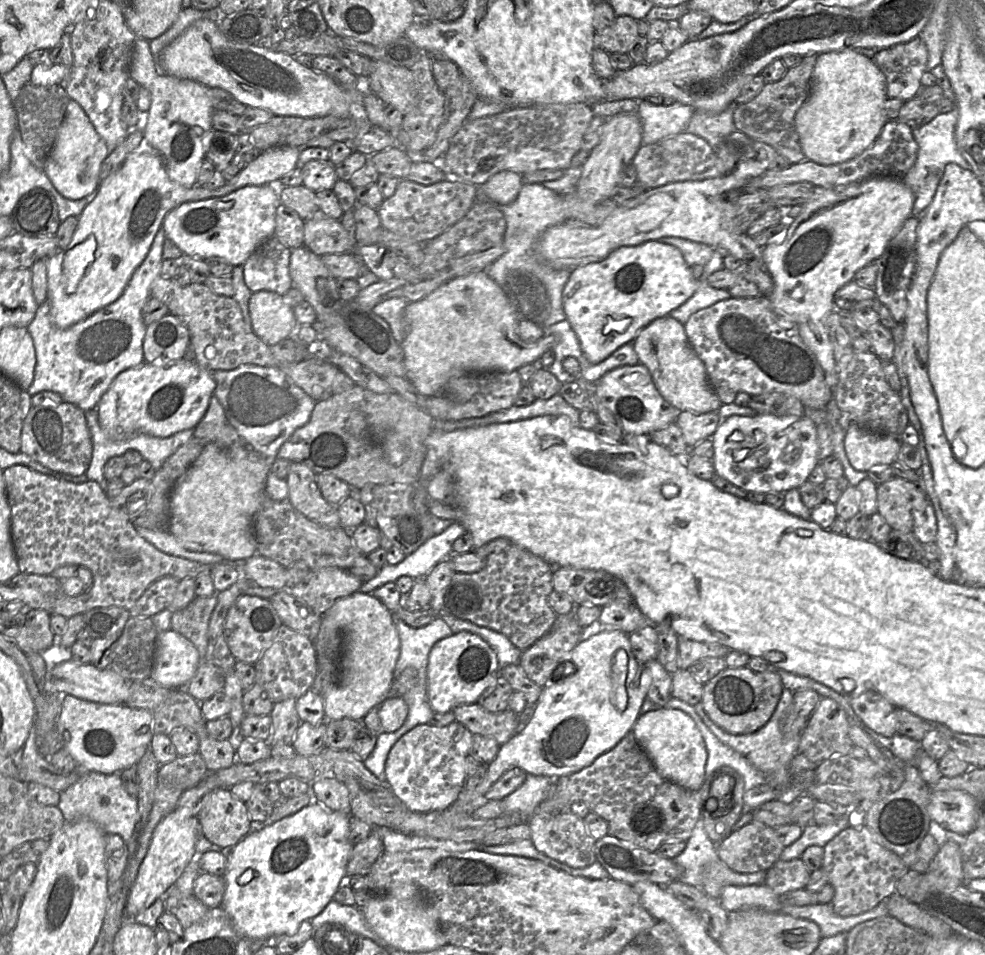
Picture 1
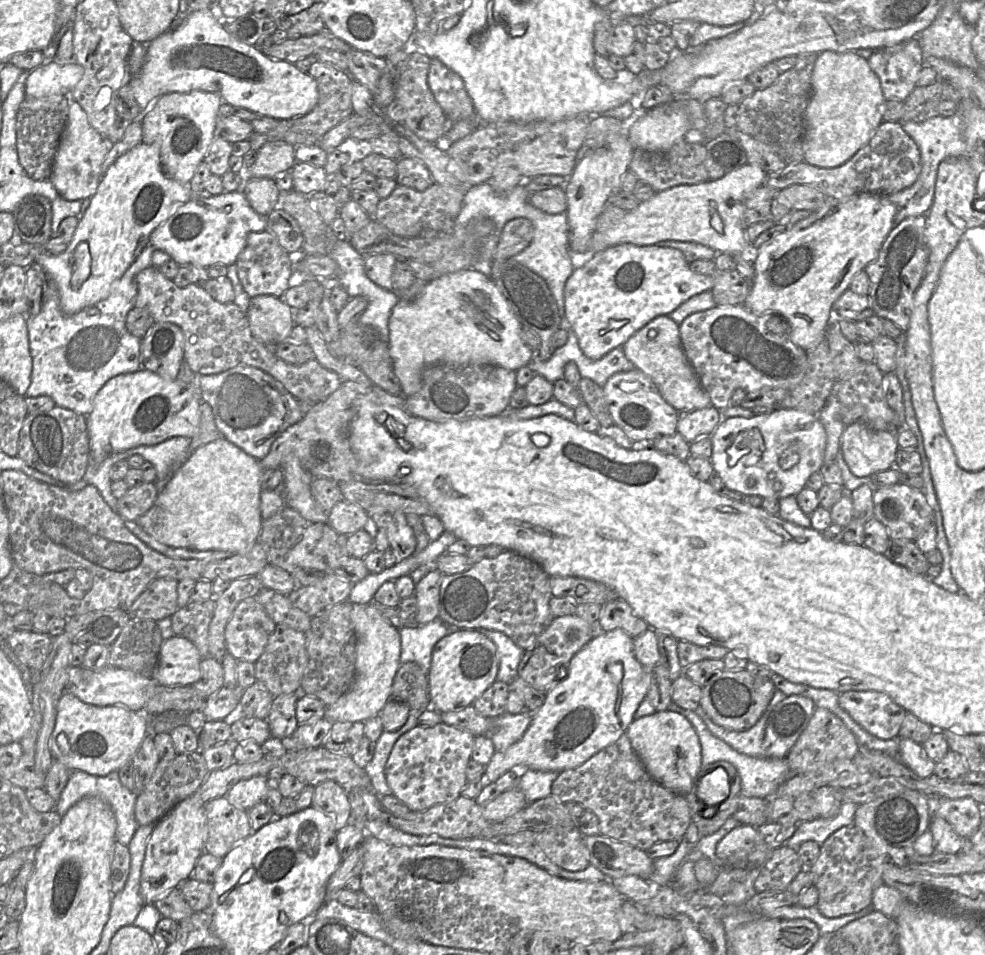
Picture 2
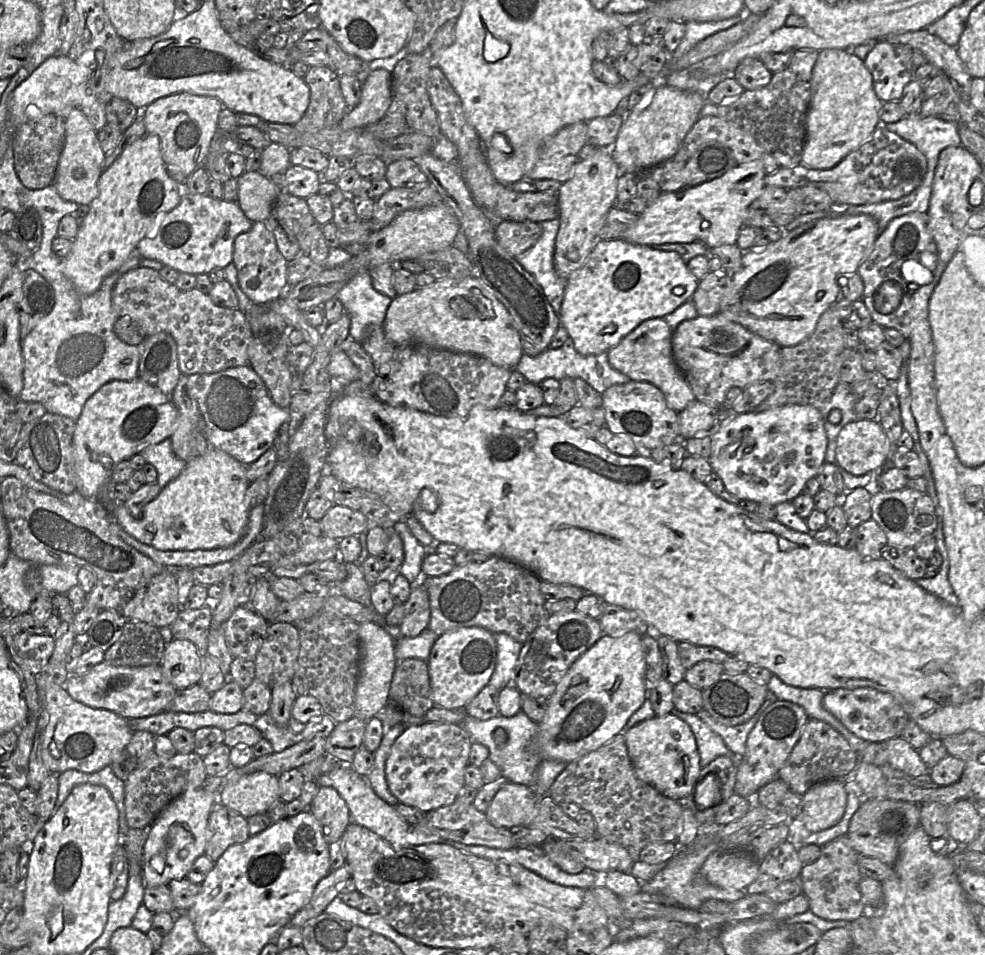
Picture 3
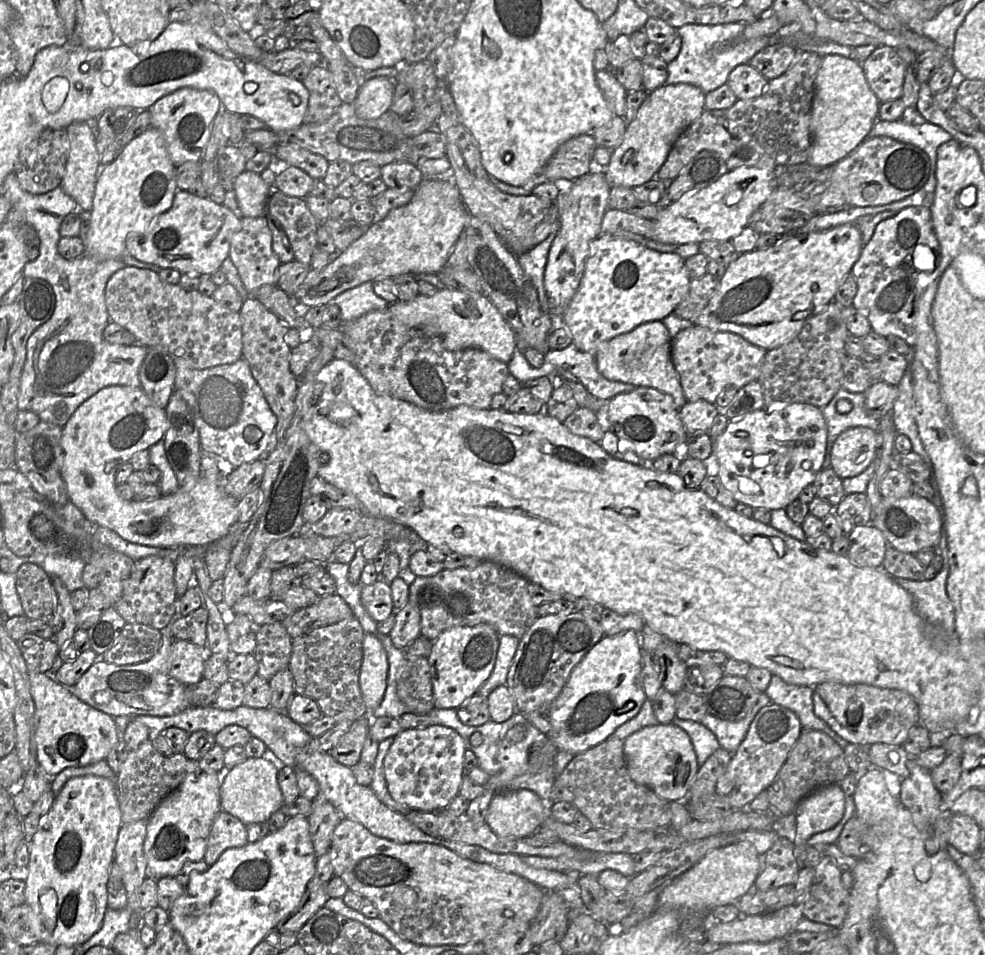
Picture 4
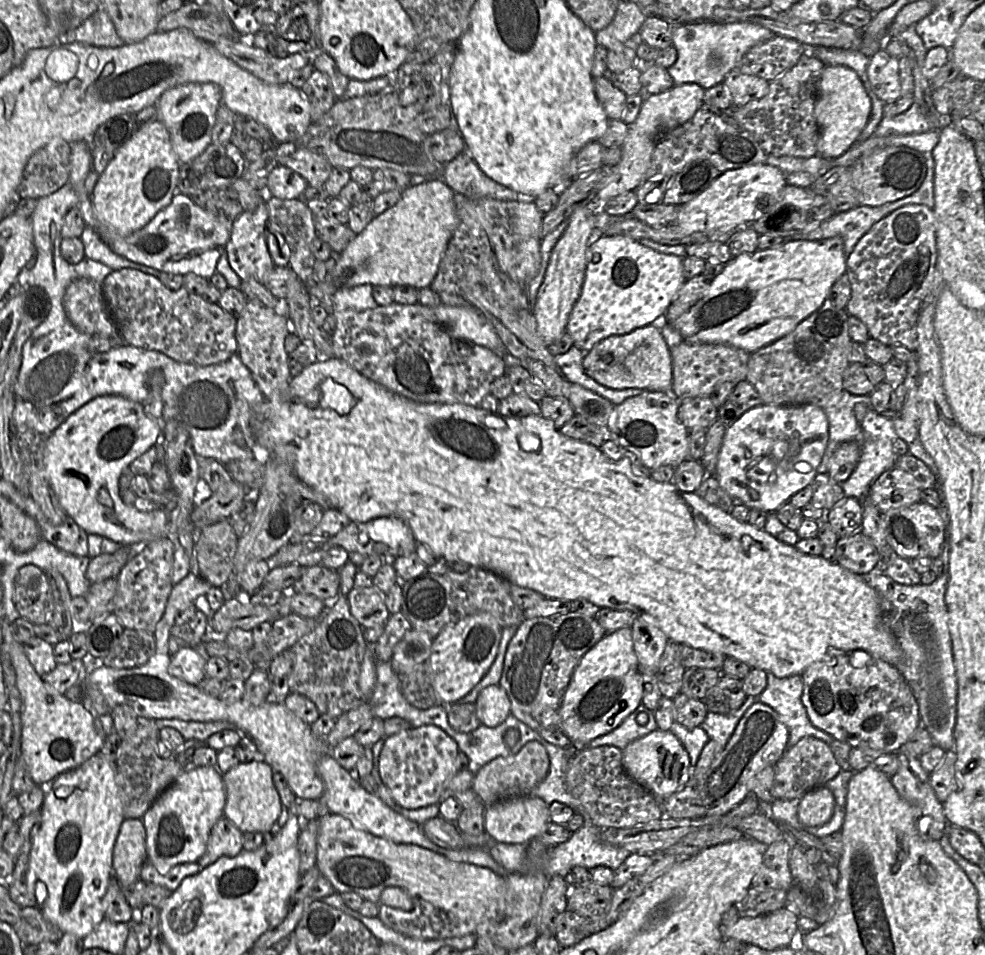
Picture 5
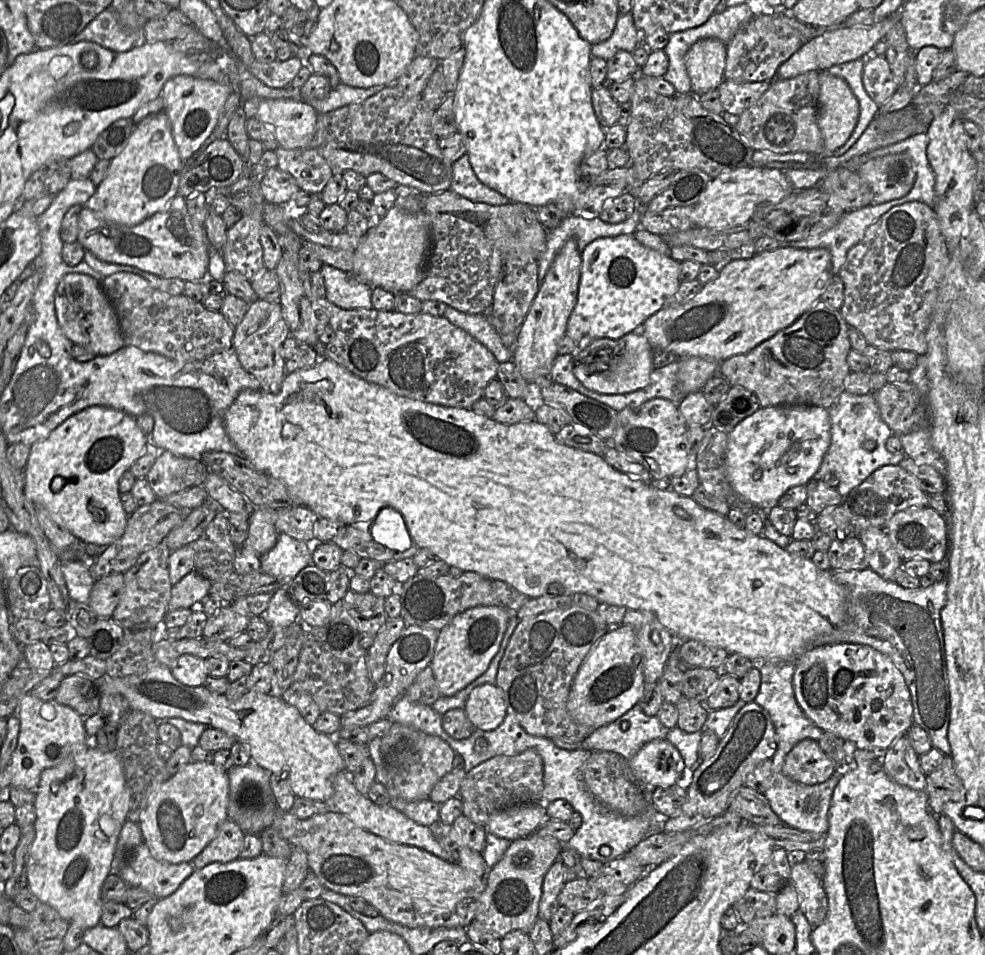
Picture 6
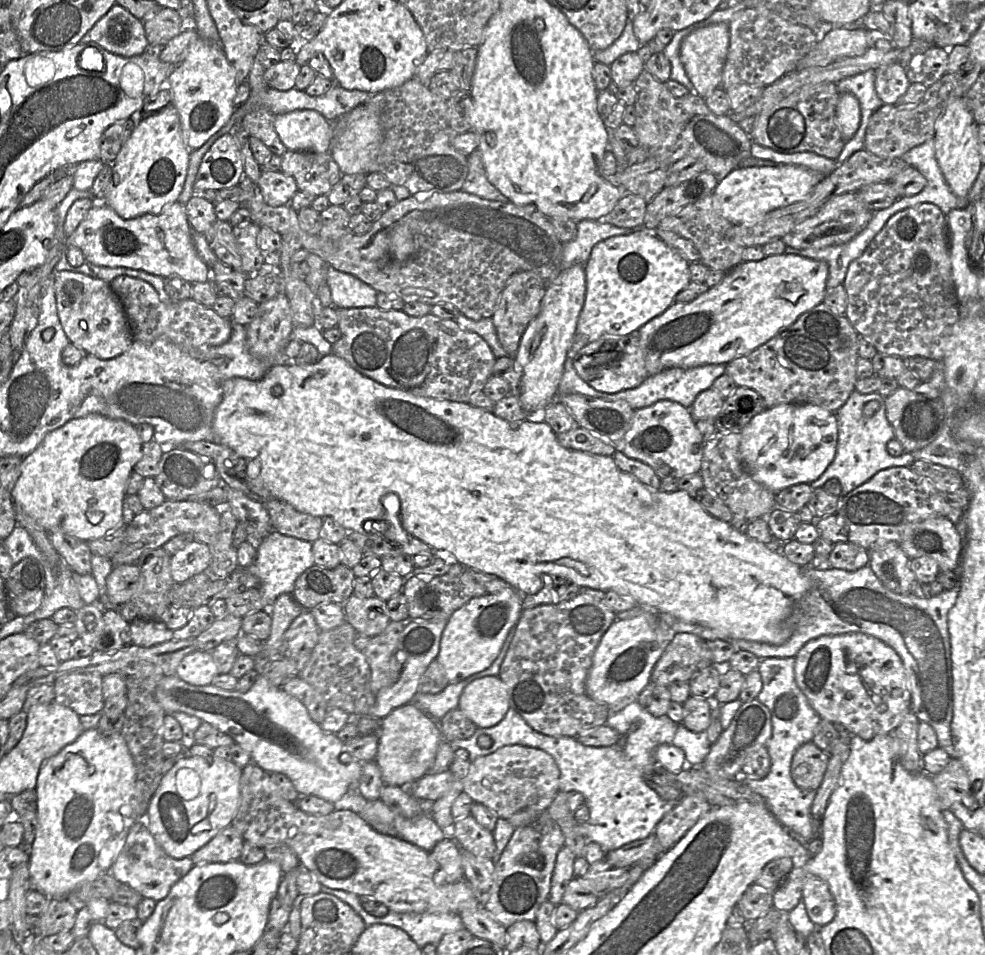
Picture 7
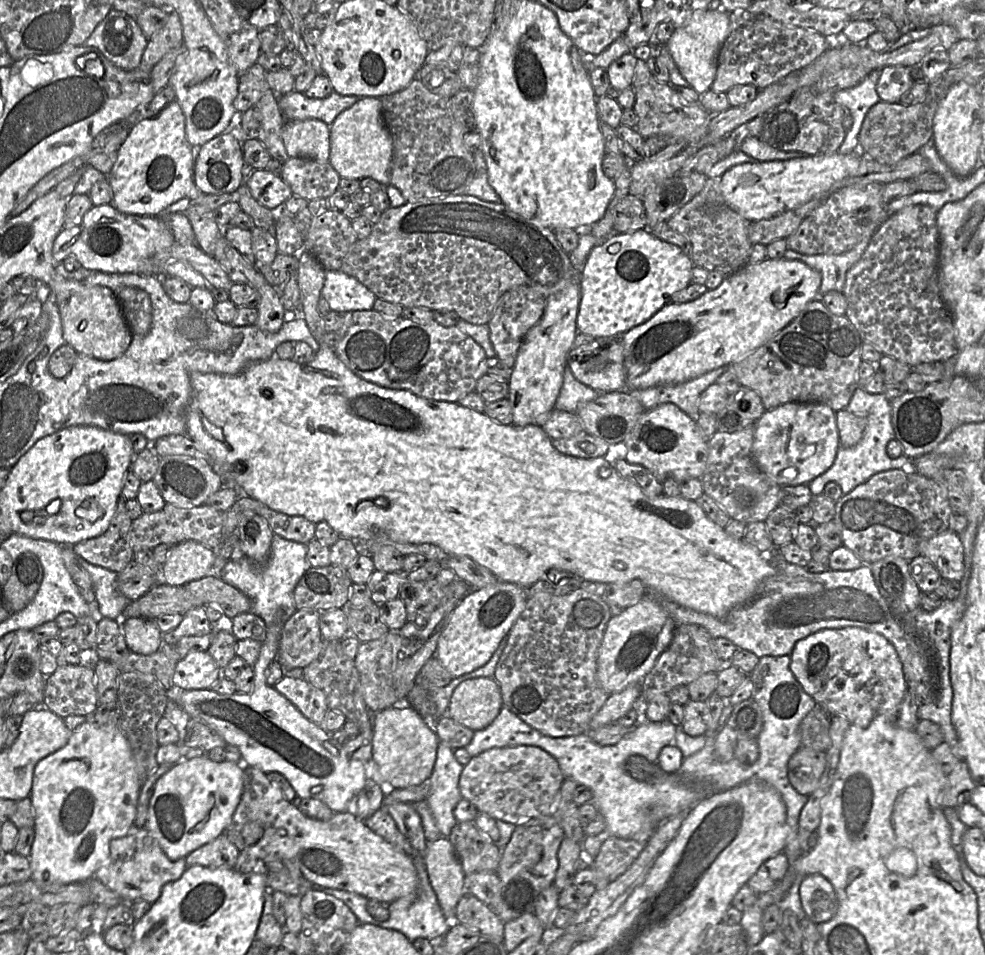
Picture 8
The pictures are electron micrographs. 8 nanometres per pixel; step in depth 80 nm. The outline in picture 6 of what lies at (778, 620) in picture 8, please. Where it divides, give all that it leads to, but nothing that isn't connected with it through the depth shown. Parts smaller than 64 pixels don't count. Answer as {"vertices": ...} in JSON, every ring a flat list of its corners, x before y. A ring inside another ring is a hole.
{"vertices":[[873,570,830,571,835,581,846,591,844,621,833,632,835,643,854,643,872,647,888,657,902,673,913,705,913,725,926,731,934,748,945,756,951,754,947,738,951,714,951,697,947,658,941,621,941,610,947,601,948,578,931,586,916,589,903,588,895,581,884,580]]}

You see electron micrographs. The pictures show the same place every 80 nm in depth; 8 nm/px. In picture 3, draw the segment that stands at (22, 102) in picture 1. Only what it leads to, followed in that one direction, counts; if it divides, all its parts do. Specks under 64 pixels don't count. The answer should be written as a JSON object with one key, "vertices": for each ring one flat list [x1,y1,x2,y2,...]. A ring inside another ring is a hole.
{"vertices":[[48,113,25,120,13,134,14,167,21,183,28,189,43,189,54,183,57,166,65,144,68,113]]}

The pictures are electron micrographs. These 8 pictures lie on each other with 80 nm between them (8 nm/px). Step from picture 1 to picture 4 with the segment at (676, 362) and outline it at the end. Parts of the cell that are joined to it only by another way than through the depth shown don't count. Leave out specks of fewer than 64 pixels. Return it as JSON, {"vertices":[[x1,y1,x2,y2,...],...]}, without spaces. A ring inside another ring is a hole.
{"vertices":[[662,321,642,324,628,333,605,341,597,347,594,355,598,371,606,379,636,387,655,388,670,394,679,409,687,402,672,361,672,338]]}

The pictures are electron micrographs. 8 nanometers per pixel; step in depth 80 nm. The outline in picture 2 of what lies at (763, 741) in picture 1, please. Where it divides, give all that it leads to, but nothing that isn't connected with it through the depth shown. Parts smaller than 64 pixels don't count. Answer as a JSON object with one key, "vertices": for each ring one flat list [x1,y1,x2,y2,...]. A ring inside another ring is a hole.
{"vertices":[[700,705,694,712,714,736,723,740,737,752,753,758,762,758,762,744,770,712,764,712,758,722,745,731,730,731,715,724]]}

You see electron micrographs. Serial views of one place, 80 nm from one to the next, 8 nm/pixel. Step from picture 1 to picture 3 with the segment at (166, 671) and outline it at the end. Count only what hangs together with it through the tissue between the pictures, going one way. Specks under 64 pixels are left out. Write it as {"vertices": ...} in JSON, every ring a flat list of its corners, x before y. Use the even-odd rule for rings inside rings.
{"vertices":[[176,639,166,644,161,661,164,677,177,689,199,683,202,671,202,655,190,640]]}

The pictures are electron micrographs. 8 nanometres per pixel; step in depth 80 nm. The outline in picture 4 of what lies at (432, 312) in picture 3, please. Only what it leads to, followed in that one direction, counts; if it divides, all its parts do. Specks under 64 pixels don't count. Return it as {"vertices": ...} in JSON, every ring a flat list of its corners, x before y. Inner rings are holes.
{"vertices":[[443,288,430,297,419,294,410,301,397,300,388,310,404,325,436,334,443,346,451,351,479,348,507,364,516,350,515,331,482,293]]}

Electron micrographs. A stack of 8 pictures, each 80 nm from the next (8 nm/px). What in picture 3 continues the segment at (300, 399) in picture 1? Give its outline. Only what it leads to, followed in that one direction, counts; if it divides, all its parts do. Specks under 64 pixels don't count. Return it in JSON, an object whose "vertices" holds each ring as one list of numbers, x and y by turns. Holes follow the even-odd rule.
{"vertices":[[250,365,235,366,215,373,188,375,187,390,196,400,204,419,204,436,210,447,226,452,243,464,250,464,265,453,272,446,280,425,289,422,288,409,272,401,265,384]]}

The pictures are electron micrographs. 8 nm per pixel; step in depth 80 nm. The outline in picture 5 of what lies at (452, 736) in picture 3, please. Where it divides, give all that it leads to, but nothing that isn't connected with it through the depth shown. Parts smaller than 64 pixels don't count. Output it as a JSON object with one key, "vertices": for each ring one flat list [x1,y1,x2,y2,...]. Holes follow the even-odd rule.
{"vertices":[[435,725,409,728,384,738,379,771,392,798,406,809,440,804,449,781,458,772,455,760,460,752,457,742]]}

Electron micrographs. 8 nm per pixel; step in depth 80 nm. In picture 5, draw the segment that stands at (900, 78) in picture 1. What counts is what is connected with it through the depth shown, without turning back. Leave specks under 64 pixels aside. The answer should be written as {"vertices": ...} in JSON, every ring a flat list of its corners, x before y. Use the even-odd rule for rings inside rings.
{"vertices":[[880,48,870,58,866,69,873,93,883,102,890,103,901,94,898,58]]}

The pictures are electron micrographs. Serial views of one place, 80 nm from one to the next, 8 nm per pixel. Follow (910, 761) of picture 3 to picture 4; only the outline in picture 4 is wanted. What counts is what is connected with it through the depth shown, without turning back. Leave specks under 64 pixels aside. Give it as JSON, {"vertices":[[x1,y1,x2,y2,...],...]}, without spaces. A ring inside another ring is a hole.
{"vertices":[[876,743,868,746,871,767,887,770,899,778,909,776,907,761,911,757,901,745]]}

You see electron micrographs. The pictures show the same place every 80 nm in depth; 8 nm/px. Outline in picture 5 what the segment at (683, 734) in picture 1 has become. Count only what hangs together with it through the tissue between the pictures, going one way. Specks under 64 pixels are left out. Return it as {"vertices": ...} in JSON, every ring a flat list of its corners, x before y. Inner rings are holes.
{"vertices":[[656,729,630,742,622,750,625,772,657,798,665,798,685,787,691,778,690,758,680,740,670,731]]}

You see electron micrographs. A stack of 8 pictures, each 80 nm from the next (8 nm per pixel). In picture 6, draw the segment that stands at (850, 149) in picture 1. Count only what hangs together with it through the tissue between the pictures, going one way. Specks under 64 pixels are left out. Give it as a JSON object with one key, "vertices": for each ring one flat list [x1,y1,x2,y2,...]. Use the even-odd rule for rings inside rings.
{"vertices":[[819,73,818,126,824,140,825,151,821,157,832,156,851,136,859,117,859,103,847,82,829,73]]}

